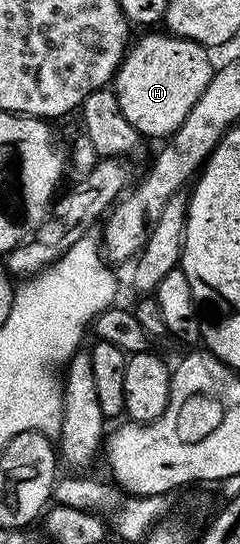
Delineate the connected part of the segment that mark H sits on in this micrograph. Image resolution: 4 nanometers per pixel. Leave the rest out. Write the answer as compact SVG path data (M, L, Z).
M145 32L141 39L134 41L129 49L125 51L125 59L117 74L112 80L111 89L117 95L119 108L123 116L137 129L138 135L149 138L168 139L183 124L187 112L203 96L211 77L211 65L205 59L206 47L200 46L186 38L170 36L168 33L153 34L157 32Z

